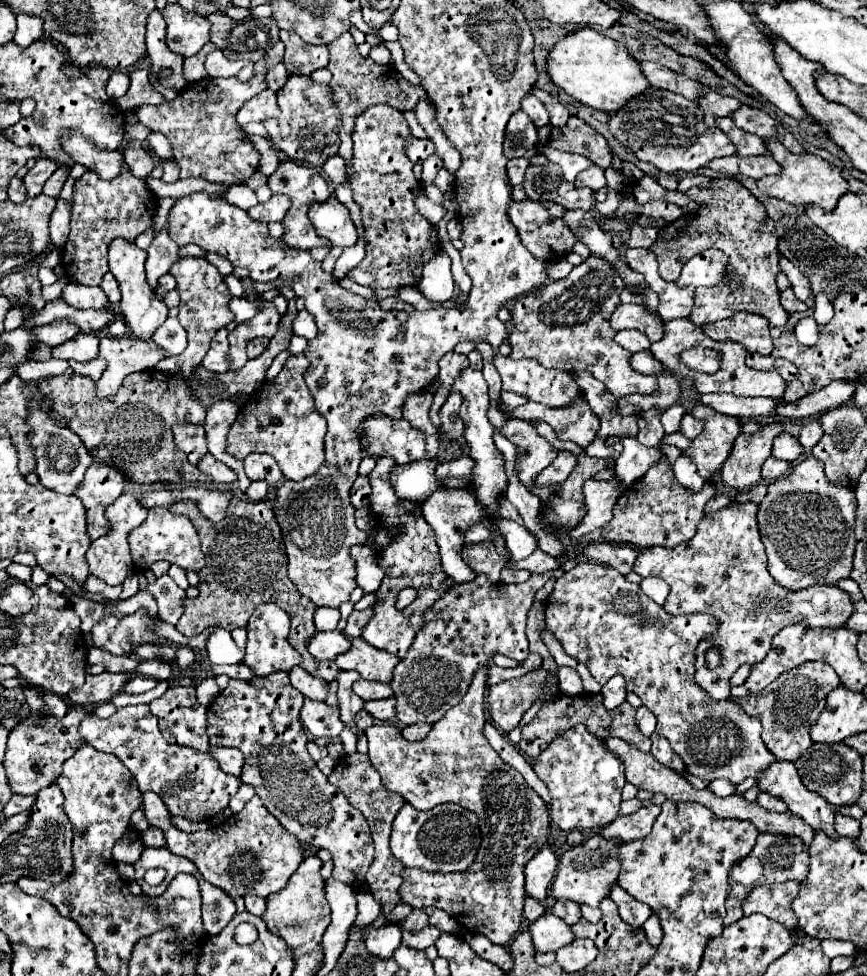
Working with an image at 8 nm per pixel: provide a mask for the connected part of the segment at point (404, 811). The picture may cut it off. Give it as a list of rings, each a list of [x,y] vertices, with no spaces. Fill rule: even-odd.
[[[406,803],[392,823],[390,849],[394,857],[404,863],[404,867],[418,867],[434,873],[466,871],[474,863],[480,849],[480,829],[476,813],[456,803],[442,803],[432,807],[430,811],[418,811]]]

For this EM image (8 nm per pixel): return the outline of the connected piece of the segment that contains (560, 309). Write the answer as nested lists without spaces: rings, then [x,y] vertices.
[[[588,257],[580,271],[572,271],[562,281],[550,281],[540,289],[512,301],[512,331],[508,333],[510,355],[518,359],[536,359],[548,369],[564,369],[566,373],[590,371],[606,389],[624,397],[630,393],[652,393],[656,377],[642,375],[630,367],[630,353],[614,343],[616,331],[608,319],[624,289],[622,279],[600,257]]]

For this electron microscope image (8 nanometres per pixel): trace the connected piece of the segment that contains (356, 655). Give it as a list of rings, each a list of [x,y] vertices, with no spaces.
[[[362,637],[358,639],[350,639],[352,647],[350,651],[342,653],[340,657],[336,657],[336,663],[340,669],[354,669],[358,671],[364,679],[370,681],[382,681],[382,683],[390,683],[392,681],[392,673],[396,667],[396,661],[400,661],[398,657],[392,657],[390,653],[384,653],[372,645],[368,645]]]

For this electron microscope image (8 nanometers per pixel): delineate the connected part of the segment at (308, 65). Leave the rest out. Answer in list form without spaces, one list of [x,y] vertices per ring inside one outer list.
[[[280,31],[280,41],[286,45],[284,65],[290,75],[310,75],[314,69],[328,65],[328,49],[324,45],[308,45],[292,31]]]

